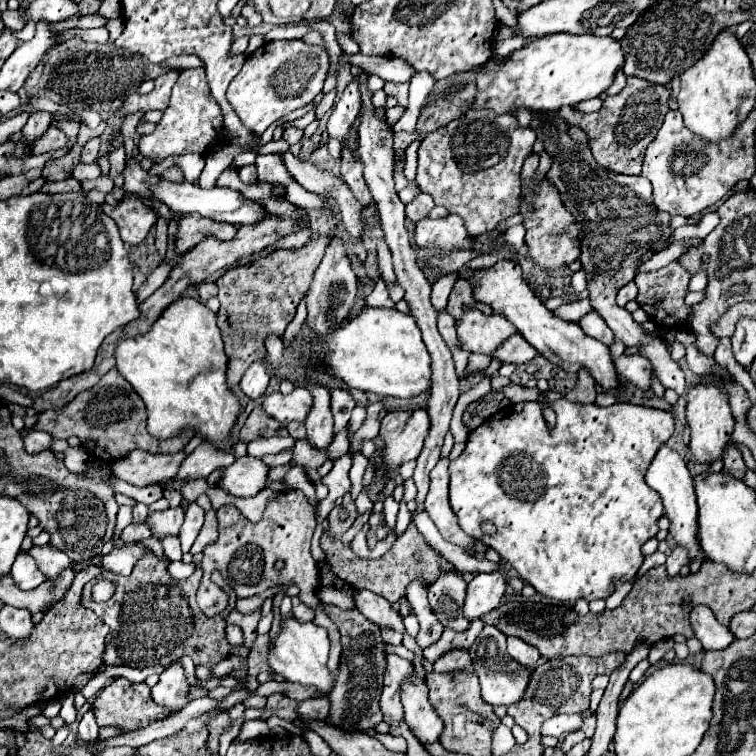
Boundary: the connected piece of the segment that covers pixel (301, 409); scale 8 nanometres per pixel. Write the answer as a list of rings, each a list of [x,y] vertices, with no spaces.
[[[294,388],[290,394],[272,392],[262,402],[262,408],[280,424],[288,424],[292,420],[304,420],[306,412],[310,410],[310,404],[312,404],[310,392],[304,388]]]

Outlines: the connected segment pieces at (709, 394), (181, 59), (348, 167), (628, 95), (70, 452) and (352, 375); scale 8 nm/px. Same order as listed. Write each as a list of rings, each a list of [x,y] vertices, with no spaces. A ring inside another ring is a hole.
[[[700,384],[698,388],[688,392],[686,402],[688,402],[686,418],[688,418],[688,426],[690,426],[690,436],[692,436],[690,452],[696,462],[712,464],[724,456],[726,446],[732,438],[732,430],[734,430],[734,416],[730,412],[726,392],[718,392],[718,388],[714,388],[714,384]]]
[[[194,54],[174,56],[169,60],[166,60],[164,63],[180,70],[204,66],[204,62],[202,62],[198,56],[194,56]]]
[[[342,148],[340,174],[342,174],[342,180],[350,186],[352,194],[358,198],[358,202],[368,206],[372,202],[372,196],[363,177],[363,164],[356,158],[356,152],[350,148]]]
[[[628,78],[622,92],[618,92],[616,96],[608,96],[598,112],[582,114],[566,106],[554,112],[554,116],[562,118],[570,126],[580,126],[588,134],[590,150],[598,166],[616,174],[638,176],[642,168],[644,152],[650,140],[654,140],[668,112],[668,100],[670,100],[670,86],[646,84],[646,80],[642,78]]]
[[[68,448],[66,452],[66,458],[64,458],[64,464],[66,464],[66,468],[72,472],[72,474],[86,474],[86,460],[88,460],[88,456],[86,456],[86,450],[84,448]]]
[[[366,306],[362,314],[342,324],[332,338],[322,344],[314,344],[304,360],[304,364],[330,366],[330,372],[350,388],[380,396],[414,398],[428,392],[432,386],[430,352],[422,340],[422,330],[412,314],[402,314],[396,308]]]

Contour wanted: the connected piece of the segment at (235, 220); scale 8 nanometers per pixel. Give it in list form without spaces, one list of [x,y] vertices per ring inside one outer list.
[[[160,180],[154,188],[152,188],[154,196],[158,200],[162,200],[172,212],[180,212],[180,214],[190,214],[196,212],[200,216],[206,216],[210,220],[216,222],[228,222],[234,226],[254,226],[258,222],[262,222],[264,218],[272,216],[266,208],[262,208],[258,202],[252,202],[248,198],[244,198],[240,192],[232,190],[232,188],[210,188],[210,190],[202,190],[190,182],[168,182],[168,180]]]

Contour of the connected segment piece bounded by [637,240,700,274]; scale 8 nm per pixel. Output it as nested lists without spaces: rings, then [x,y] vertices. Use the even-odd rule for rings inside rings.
[[[682,240],[682,242],[674,242],[672,246],[668,246],[668,250],[662,250],[662,252],[658,252],[654,258],[650,258],[648,262],[640,264],[637,274],[650,272],[650,270],[658,270],[658,268],[662,268],[662,266],[674,262],[688,246],[694,246],[694,244],[700,244],[700,240]]]

